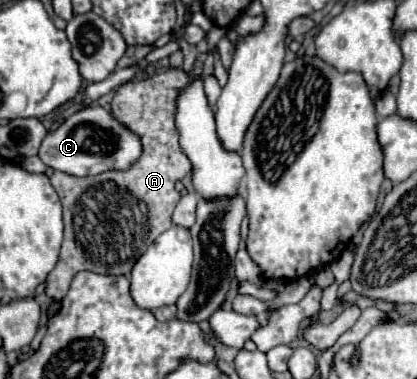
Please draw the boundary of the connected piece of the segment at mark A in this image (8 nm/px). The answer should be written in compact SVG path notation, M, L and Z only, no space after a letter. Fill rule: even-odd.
M163 69L161 73L123 83L113 101L111 101L111 113L113 117L125 125L131 133L135 133L141 139L143 153L135 165L127 171L105 171L95 177L71 177L67 173L55 171L51 175L51 185L61 197L63 205L63 223L65 223L65 237L61 245L59 263L47 277L47 289L45 293L53 297L55 301L61 301L67 295L69 283L75 273L79 271L93 271L93 273L105 273L105 275L127 275L135 261L147 251L147 247L167 231L171 223L171 213L179 201L179 191L175 191L175 183L181 181L185 175L191 173L191 161L179 147L179 133L175 129L175 101L179 93L189 85L189 75L183 69Z

